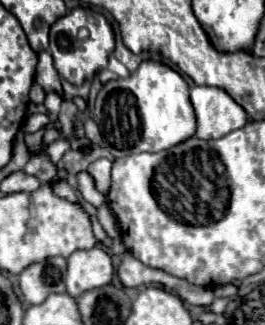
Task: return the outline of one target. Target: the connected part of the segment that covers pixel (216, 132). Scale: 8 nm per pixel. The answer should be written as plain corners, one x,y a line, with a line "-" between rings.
194,86
190,90
190,100
198,118
196,136
202,140
222,138
248,122
244,108
236,104
222,88

